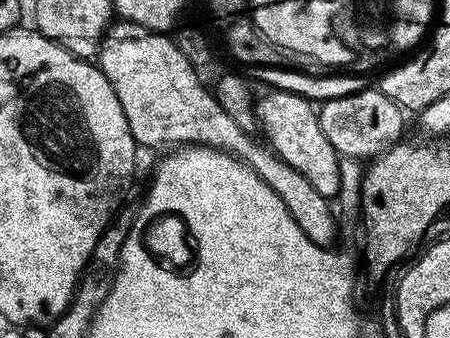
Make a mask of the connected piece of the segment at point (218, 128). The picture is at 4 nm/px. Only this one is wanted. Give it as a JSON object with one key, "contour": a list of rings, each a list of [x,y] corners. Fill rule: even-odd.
{"contour":[[[117,19],[108,25],[104,41],[100,44],[98,67],[114,86],[118,102],[122,102],[122,114],[130,126],[130,134],[141,149],[164,148],[175,150],[181,146],[217,148],[248,164],[282,198],[290,218],[298,222],[302,234],[320,248],[331,249],[336,240],[336,216],[332,213],[329,197],[318,194],[303,174],[276,155],[271,147],[255,144],[253,137],[244,132],[226,110],[217,102],[215,95],[200,81],[201,73],[178,50],[171,35],[136,24],[132,20]]]}

